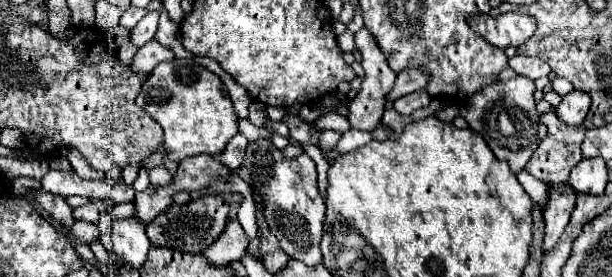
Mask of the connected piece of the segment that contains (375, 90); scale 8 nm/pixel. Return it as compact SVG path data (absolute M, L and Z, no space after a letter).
M365 27L355 35L355 47L361 51L363 55L363 69L365 69L365 79L363 79L363 85L361 85L361 91L357 93L355 99L351 99L349 103L349 123L353 129L361 129L361 131L373 131L381 117L383 117L383 111L385 111L385 101L387 101L387 95L389 91L393 89L393 83L395 83L395 77L397 73L387 65L387 59L385 55L381 55L381 49L377 47L377 41L373 39L373 35L369 35L369 31L365 31Z

